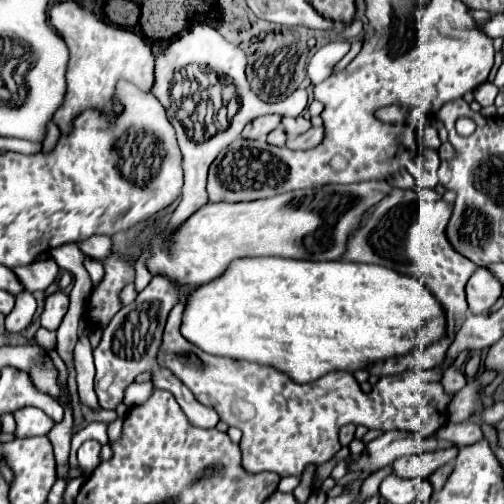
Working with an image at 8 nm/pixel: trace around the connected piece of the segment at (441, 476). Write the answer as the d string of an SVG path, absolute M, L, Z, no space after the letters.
M452 462L446 464L446 466L442 466L442 468L438 468L438 470L430 476L430 482L432 482L434 492L438 492L440 488L444 488L444 480L448 480L448 472L452 472Z

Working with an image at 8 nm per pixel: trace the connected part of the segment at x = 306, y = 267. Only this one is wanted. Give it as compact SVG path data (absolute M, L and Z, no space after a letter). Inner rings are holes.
M242 258L242 260L232 262L230 268L218 280L212 280L208 284L200 286L198 290L190 292L180 332L186 340L190 340L192 344L196 344L200 350L204 350L208 354L232 356L236 360L268 364L268 366L274 366L274 368L286 372L296 382L310 382L310 380L318 380L320 376L326 376L328 372L366 370L366 368L370 368L370 364L376 364L380 360L388 360L392 356L406 356L408 352L414 352L416 348L426 348L428 344L434 344L434 342L442 340L444 336L448 336L448 316L446 316L444 308L440 306L440 302L436 298L432 298L432 292L428 292L428 288L424 284L420 284L416 278L398 274L398 272L378 266L378 264L354 264L354 262L346 262L346 260L312 262L312 260L288 260L288 258Z

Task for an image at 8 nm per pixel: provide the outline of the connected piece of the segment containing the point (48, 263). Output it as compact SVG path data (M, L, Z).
M54 258L34 260L32 264L14 268L14 274L20 278L24 288L30 288L32 292L46 290L56 280L56 262Z

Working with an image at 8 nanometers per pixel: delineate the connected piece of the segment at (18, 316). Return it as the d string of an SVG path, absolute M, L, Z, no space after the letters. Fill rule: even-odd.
M24 290L22 294L18 294L14 310L6 316L6 330L8 332L24 330L32 322L36 308L38 308L38 304L36 304L36 298L32 296L32 292Z

